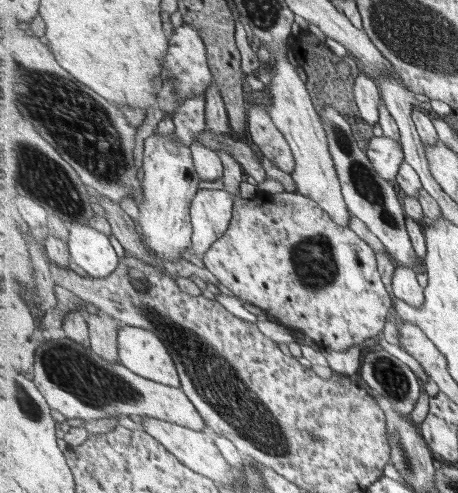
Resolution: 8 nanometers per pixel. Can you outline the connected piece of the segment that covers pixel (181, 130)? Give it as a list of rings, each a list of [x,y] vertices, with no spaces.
[[[206,96],[189,97],[183,100],[181,110],[175,114],[177,136],[187,146],[191,146],[196,138],[205,132],[206,125]]]

